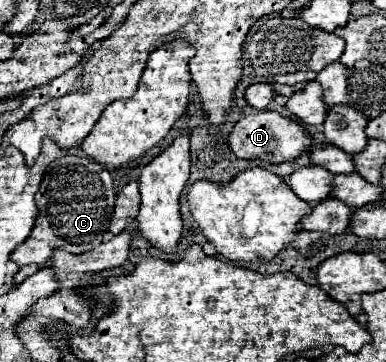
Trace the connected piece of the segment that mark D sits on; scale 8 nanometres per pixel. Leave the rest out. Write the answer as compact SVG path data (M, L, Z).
M264 110L264 112L258 112L258 114L244 116L236 124L236 128L232 130L232 134L228 138L228 144L238 158L282 164L282 162L292 162L292 160L300 158L304 152L310 152L312 138L300 122L296 122L292 118L286 118L280 112Z

